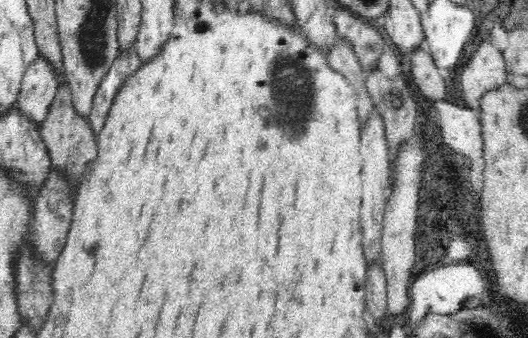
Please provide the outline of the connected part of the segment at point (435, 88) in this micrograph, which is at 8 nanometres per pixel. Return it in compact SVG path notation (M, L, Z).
M420 46L409 57L410 69L407 71L407 76L413 89L422 94L430 104L435 104L436 100L444 100L446 84L426 47Z

